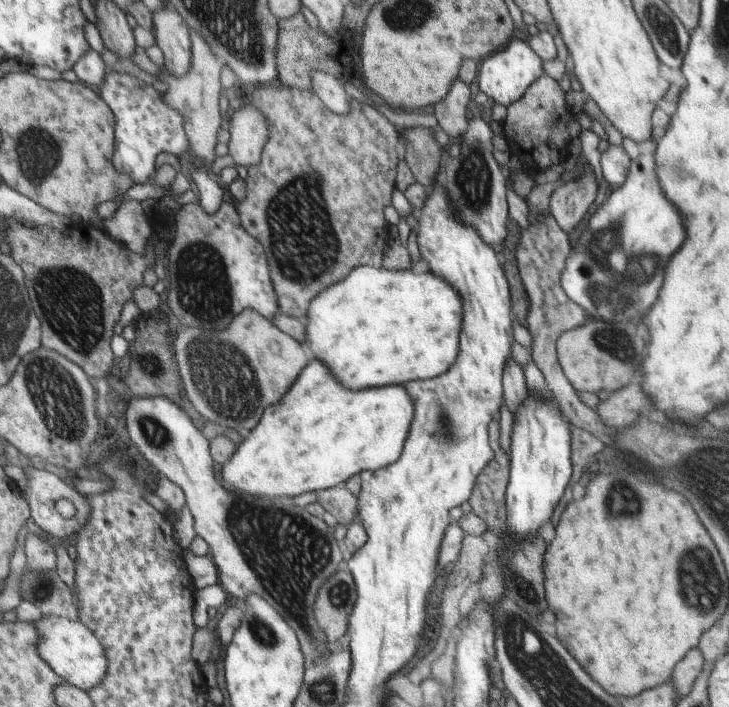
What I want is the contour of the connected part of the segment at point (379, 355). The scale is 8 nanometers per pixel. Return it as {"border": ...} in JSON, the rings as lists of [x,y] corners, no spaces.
{"border":[[[360,265],[353,268],[345,279],[332,284],[321,291],[319,295],[312,299],[308,305],[308,310],[305,312],[303,319],[303,326],[305,326],[305,344],[307,352],[313,354],[313,358],[317,358],[323,366],[329,368],[331,376],[347,390],[365,390],[365,388],[381,388],[381,386],[401,386],[401,382],[405,385],[407,380],[425,380],[443,374],[457,357],[457,348],[459,347],[459,340],[457,332],[461,329],[461,297],[457,294],[457,290],[453,286],[449,286],[443,278],[431,274],[425,269],[421,274],[415,274],[411,269],[407,270],[385,270],[383,267],[374,267],[369,265]]]}

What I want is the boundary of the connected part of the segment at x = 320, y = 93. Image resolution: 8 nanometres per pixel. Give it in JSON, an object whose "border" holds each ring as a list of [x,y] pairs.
{"border":[[[313,72],[311,90],[336,114],[347,114],[351,98],[342,87],[342,80],[324,72]]]}

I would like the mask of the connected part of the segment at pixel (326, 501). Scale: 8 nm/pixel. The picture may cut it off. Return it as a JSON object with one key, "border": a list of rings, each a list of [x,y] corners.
{"border":[[[337,485],[327,490],[316,492],[317,502],[325,512],[329,512],[333,518],[343,518],[345,522],[351,522],[351,518],[357,512],[357,498],[345,490],[343,486]]]}

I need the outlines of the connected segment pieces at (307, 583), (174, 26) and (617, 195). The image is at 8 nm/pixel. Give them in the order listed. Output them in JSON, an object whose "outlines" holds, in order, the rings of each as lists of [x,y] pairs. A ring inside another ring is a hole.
{"outlines":[[[[134,395],[130,399],[126,411],[127,430],[133,438],[136,447],[146,460],[171,482],[181,488],[184,494],[184,504],[192,514],[193,528],[197,537],[204,540],[209,550],[209,557],[216,566],[218,584],[222,586],[231,602],[238,602],[247,594],[259,594],[272,605],[289,624],[293,624],[293,632],[301,636],[300,648],[304,650],[307,662],[321,658],[327,650],[325,635],[311,612],[317,590],[323,585],[323,580],[338,570],[341,562],[341,552],[333,534],[327,526],[313,518],[303,507],[289,502],[279,502],[279,498],[267,496],[249,496],[243,492],[225,490],[213,474],[213,460],[209,454],[209,444],[201,436],[197,428],[189,422],[189,416],[171,400],[163,396],[145,398]]],[[[172,6],[153,13],[156,44],[164,55],[164,66],[171,76],[179,77],[189,70],[189,28]]],[[[639,154],[637,159],[630,160],[627,176],[625,180],[618,186],[612,187],[605,202],[593,212],[593,216],[589,216],[589,222],[584,234],[579,234],[575,238],[571,238],[572,251],[569,252],[567,267],[564,269],[559,284],[564,287],[567,298],[570,298],[575,304],[582,305],[585,312],[590,317],[603,318],[605,321],[623,321],[623,320],[641,320],[641,316],[645,316],[649,312],[649,308],[655,304],[657,300],[657,292],[661,288],[653,288],[653,284],[657,284],[657,276],[661,276],[661,272],[665,272],[665,268],[661,268],[661,264],[669,264],[669,256],[683,244],[685,240],[685,226],[683,226],[683,218],[679,214],[679,210],[663,196],[660,184],[657,184],[657,176],[655,176],[655,154]]]]}

